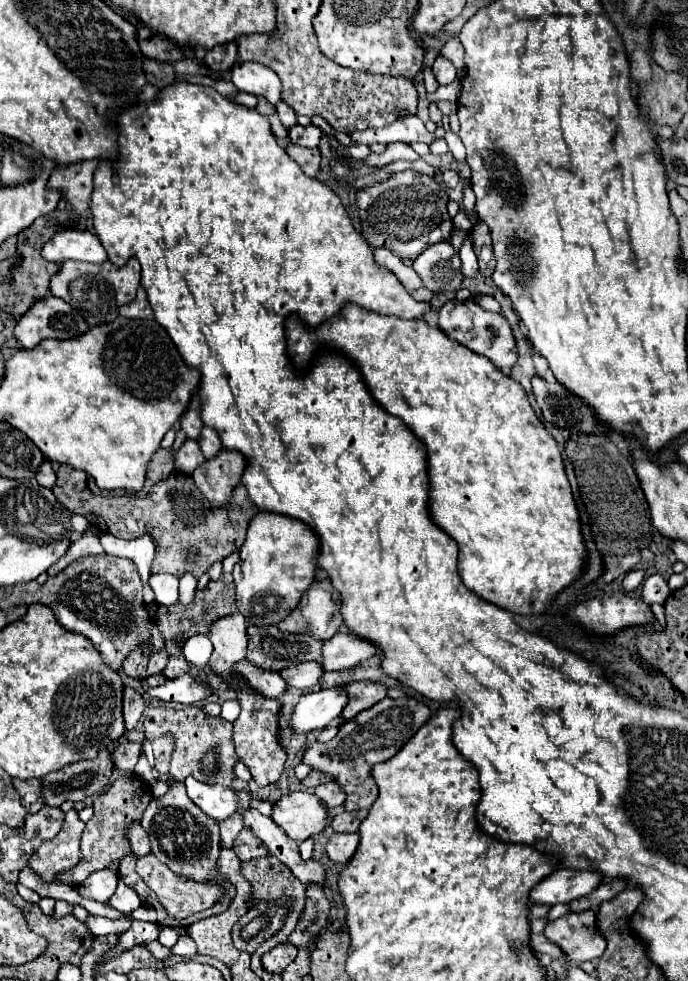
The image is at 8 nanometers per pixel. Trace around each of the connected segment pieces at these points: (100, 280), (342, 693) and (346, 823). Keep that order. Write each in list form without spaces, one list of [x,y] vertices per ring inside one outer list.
[[[130,258],[122,268],[112,266],[112,262],[90,264],[68,260],[60,264],[60,272],[50,280],[50,292],[56,298],[68,302],[90,328],[114,322],[118,318],[118,310],[136,298],[136,290],[140,286],[140,262]]]
[[[344,686],[304,694],[296,704],[290,724],[300,734],[326,728],[342,714],[346,704],[348,704],[348,690]]]
[[[354,810],[334,816],[334,832],[356,832],[360,822],[366,818],[366,814],[368,810]]]

